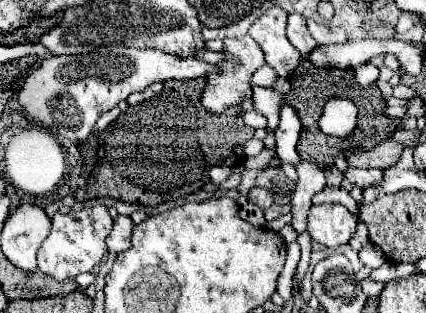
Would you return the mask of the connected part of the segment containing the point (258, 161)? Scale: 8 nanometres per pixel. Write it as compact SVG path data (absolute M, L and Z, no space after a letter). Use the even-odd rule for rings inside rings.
M276 144L272 149L263 149L258 156L253 158L247 158L244 162L246 163L246 169L264 169L269 166L269 162L276 155Z

